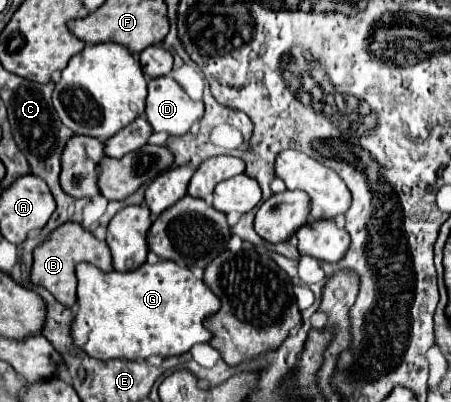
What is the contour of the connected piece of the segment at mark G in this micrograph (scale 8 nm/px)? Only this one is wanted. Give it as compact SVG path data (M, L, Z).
M157 261L155 265L139 265L141 269L133 271L101 271L91 263L81 263L75 267L79 287L77 287L77 313L71 323L71 339L75 347L83 349L89 357L109 361L109 359L129 359L141 361L151 355L173 357L187 353L195 343L207 343L211 333L203 327L203 319L217 313L221 307L217 295L197 279L187 267L181 267L173 261Z

